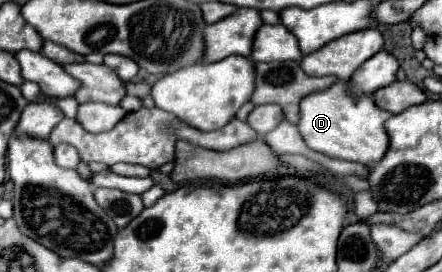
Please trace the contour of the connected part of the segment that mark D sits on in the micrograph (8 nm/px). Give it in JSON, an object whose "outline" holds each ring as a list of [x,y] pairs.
{"outline":[[[337,82],[323,92],[313,92],[301,100],[301,120],[297,124],[305,144],[329,158],[359,162],[363,166],[373,166],[387,152],[389,136],[385,122],[391,118],[387,110],[379,110],[373,98],[361,96],[351,98],[345,90],[345,82]]]}

